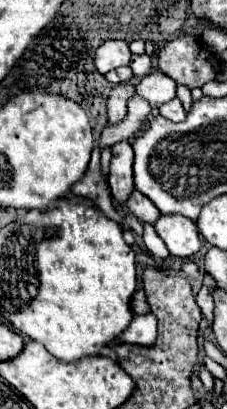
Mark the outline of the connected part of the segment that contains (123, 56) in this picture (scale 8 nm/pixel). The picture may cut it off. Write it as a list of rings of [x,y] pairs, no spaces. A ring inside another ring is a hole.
[[[107,40],[95,52],[95,66],[101,74],[115,70],[119,66],[127,66],[131,62],[129,44],[123,40]]]

